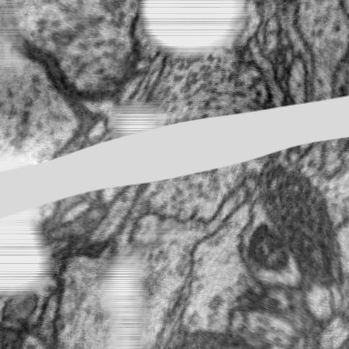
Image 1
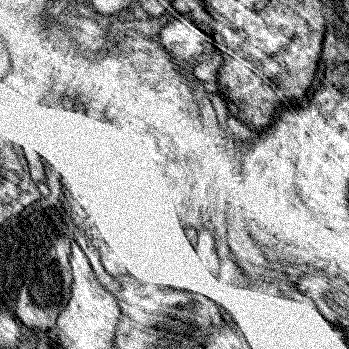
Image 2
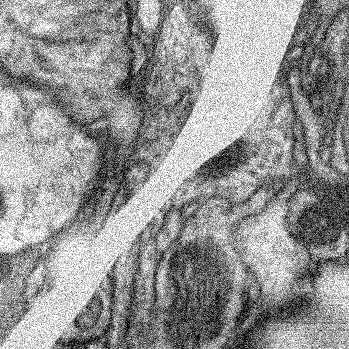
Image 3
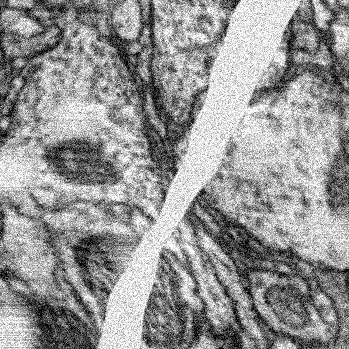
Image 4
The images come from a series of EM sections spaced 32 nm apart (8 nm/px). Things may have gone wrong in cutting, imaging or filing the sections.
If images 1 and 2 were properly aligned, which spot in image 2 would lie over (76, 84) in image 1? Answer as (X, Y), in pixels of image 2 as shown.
(259, 121)

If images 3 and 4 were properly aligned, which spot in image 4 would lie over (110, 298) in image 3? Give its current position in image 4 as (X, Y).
(253, 294)

